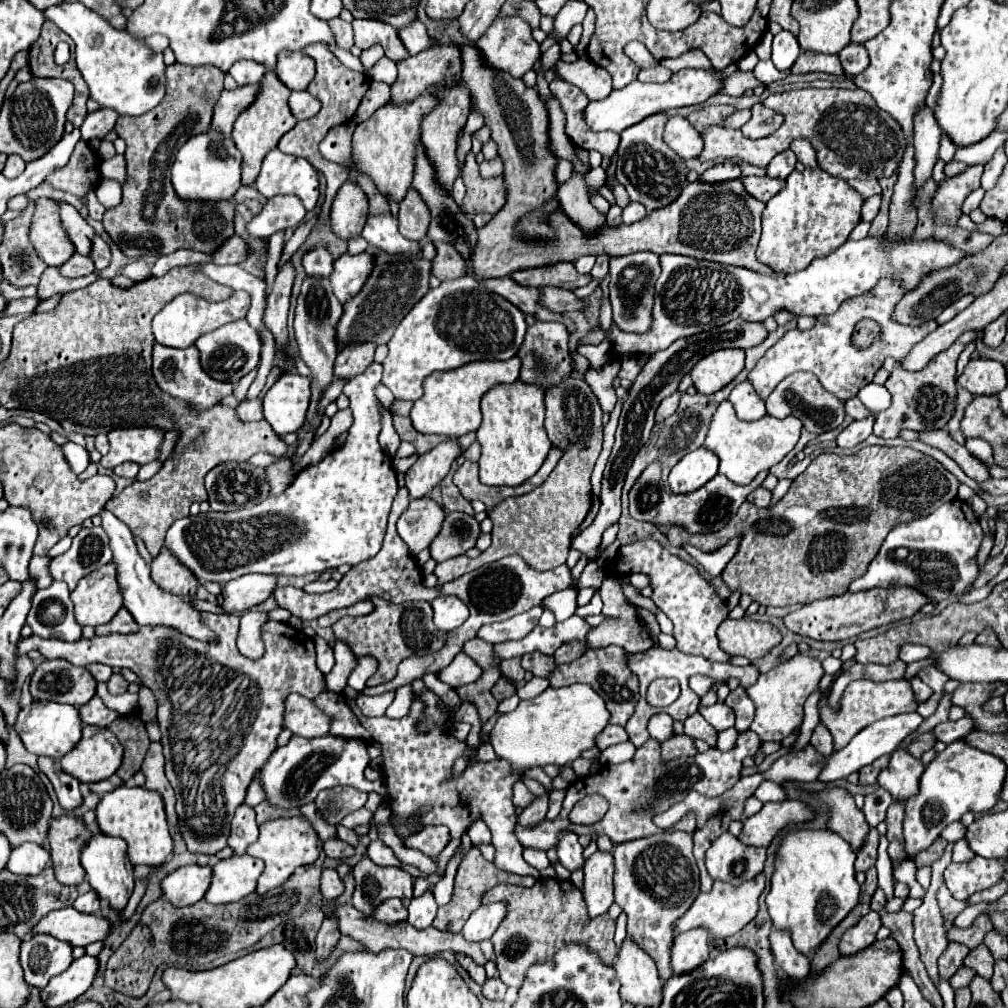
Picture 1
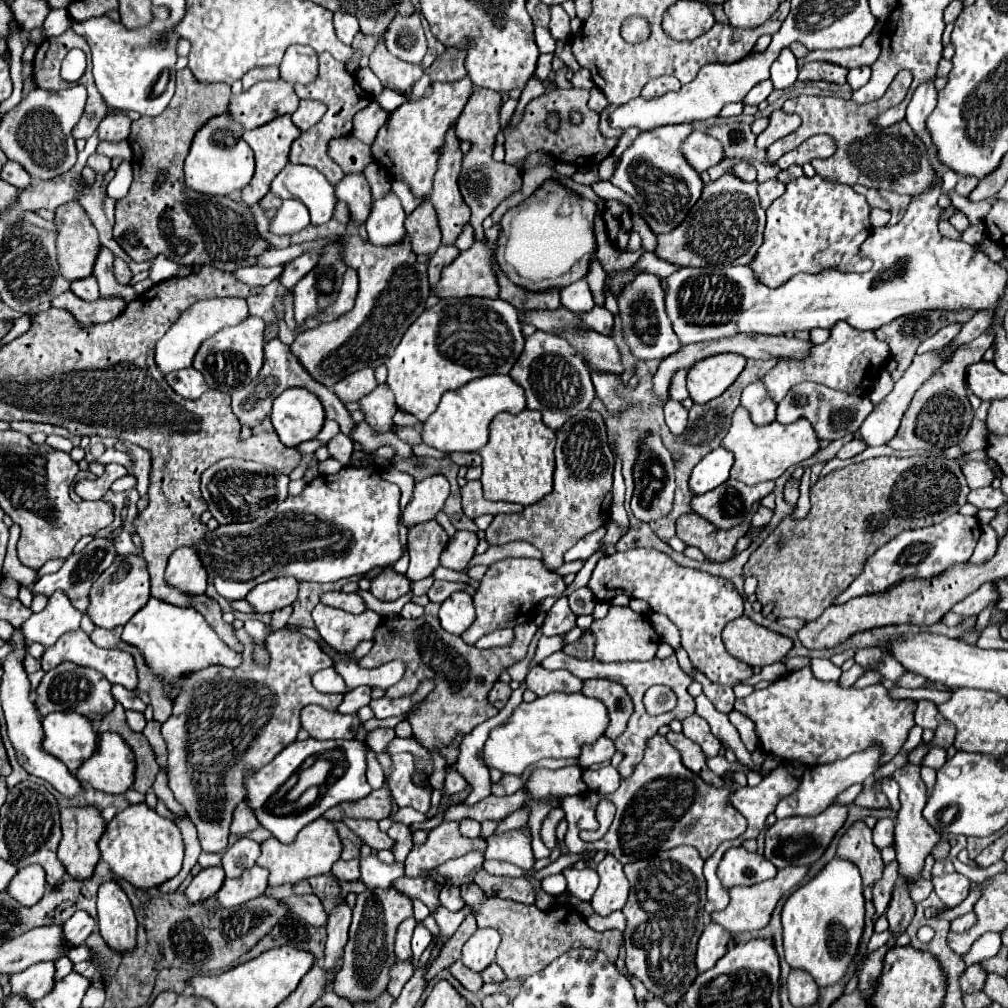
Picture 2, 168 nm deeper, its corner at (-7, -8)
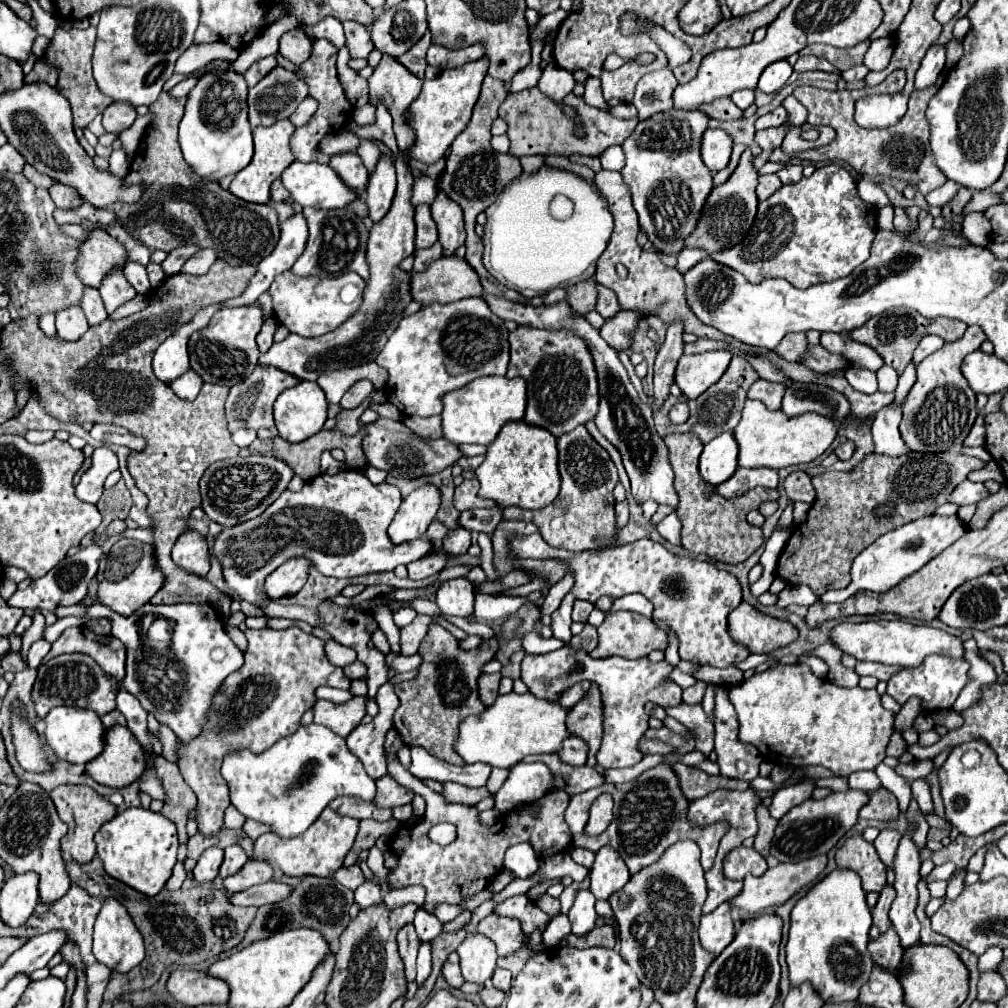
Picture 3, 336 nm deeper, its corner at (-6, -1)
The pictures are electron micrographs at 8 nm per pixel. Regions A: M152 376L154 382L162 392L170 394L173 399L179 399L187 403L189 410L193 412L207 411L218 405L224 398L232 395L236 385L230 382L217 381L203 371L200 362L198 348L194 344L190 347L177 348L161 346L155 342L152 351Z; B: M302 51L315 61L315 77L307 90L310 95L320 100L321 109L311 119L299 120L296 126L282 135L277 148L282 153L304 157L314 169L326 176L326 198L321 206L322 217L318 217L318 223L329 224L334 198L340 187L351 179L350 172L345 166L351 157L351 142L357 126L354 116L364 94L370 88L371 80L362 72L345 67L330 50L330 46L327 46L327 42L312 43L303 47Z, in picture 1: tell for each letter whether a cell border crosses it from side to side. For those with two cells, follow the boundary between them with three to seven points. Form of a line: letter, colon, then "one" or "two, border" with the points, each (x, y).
A: one
B: two, border (353, 120), (335, 125), (318, 143), (318, 150), (325, 158), (345, 165)

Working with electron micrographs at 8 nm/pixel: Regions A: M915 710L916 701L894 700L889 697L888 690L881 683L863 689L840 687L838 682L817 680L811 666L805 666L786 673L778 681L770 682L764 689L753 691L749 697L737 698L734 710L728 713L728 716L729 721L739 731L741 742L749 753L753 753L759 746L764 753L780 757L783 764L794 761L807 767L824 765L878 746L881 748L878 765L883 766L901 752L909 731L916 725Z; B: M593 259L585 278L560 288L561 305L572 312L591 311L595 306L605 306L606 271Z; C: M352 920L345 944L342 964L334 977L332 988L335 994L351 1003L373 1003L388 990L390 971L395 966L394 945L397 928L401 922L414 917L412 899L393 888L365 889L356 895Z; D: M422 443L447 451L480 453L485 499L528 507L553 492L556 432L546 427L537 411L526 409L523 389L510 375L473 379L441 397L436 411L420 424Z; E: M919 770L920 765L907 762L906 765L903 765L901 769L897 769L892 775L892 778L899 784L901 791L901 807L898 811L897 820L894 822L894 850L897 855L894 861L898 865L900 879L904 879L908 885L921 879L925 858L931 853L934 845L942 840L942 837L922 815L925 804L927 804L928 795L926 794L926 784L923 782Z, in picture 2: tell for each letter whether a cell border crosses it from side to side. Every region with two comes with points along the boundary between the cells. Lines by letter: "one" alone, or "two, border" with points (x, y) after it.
A: two, border (733, 710), (744, 714), (754, 725), (754, 732), (759, 745)
B: two, border (585, 278), (590, 292), (595, 305)
C: one
D: two, border (525, 409), (516, 414), (506, 411), (499, 412), (489, 424), (486, 442), (477, 451)
E: one

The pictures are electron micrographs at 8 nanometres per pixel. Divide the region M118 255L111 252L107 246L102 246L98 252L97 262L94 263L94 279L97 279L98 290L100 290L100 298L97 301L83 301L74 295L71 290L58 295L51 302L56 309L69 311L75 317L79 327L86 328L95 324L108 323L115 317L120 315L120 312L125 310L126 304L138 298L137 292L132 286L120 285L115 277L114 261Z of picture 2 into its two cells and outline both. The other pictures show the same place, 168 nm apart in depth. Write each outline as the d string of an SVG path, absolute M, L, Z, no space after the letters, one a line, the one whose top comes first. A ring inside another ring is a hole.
M102 246L98 252L97 262L94 263L94 279L97 279L100 298L118 298L124 304L128 304L138 298L138 294L132 286L118 283L114 272L114 261L117 256L107 246Z
M71 290L55 297L50 301L56 309L69 311L75 317L79 327L86 328L95 324L108 323L115 317L120 315L120 312L125 310L126 304L118 298L102 299L97 301L83 301L74 295Z

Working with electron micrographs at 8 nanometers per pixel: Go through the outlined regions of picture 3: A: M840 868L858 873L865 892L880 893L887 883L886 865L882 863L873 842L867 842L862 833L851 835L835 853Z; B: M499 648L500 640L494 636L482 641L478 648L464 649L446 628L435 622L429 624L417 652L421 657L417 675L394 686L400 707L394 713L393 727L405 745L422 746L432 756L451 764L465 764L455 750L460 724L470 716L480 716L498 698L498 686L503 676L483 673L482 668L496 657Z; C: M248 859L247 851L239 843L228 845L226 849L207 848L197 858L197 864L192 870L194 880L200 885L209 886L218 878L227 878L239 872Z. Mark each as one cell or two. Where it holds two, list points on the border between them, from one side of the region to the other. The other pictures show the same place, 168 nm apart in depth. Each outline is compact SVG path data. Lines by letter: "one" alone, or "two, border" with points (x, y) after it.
A: one
B: two, border (482, 672), (477, 681), (477, 692), (486, 707)
C: two, border (223, 849), (222, 861), (218, 871), (219, 877)

